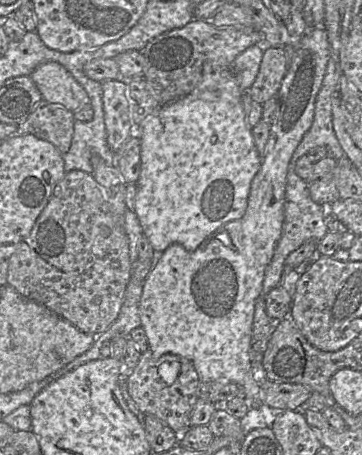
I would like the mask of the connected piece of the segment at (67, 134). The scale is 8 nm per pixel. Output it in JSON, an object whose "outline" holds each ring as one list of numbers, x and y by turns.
{"outline":[[41,99,26,121,18,125,16,134,32,134,50,142,63,155,70,148,74,122,73,112]]}

